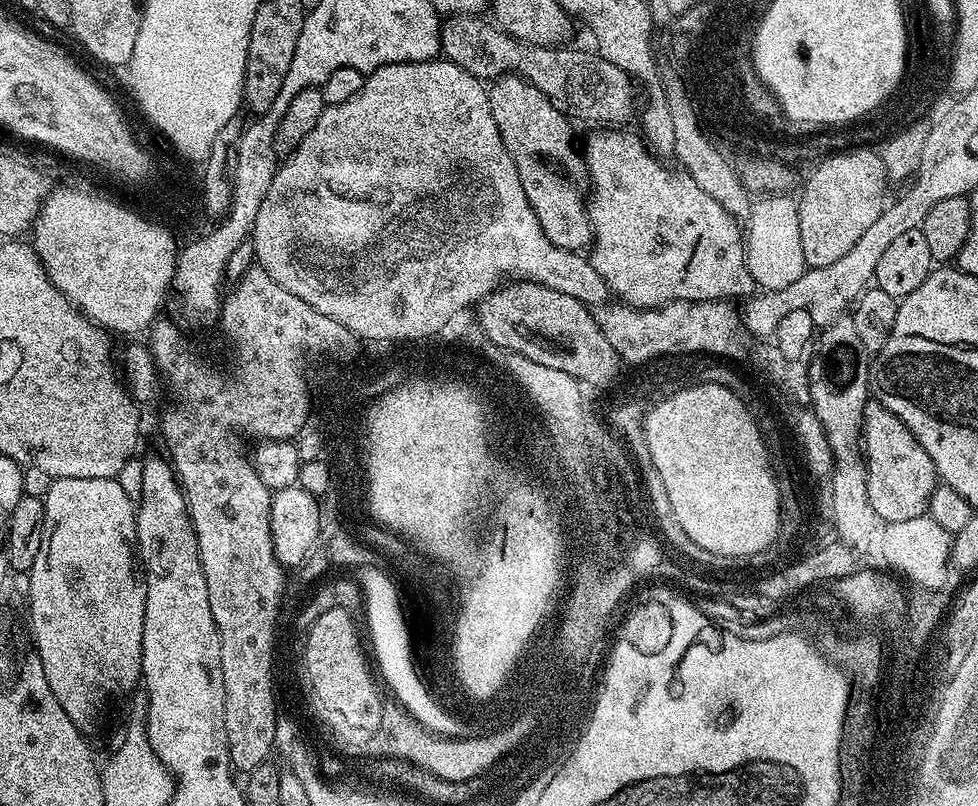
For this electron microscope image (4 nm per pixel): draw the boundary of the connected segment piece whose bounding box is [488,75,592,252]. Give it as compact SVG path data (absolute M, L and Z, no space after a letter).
M502 76L491 85L488 93L490 110L494 114L494 126L498 126L498 134L510 150L510 158L514 158L514 166L518 166L518 178L522 178L522 190L526 190L526 198L538 218L538 222L546 238L567 252L580 252L592 243L592 224L588 220L586 203L586 169L584 157L572 145L572 128L569 117L560 112L528 80L521 76Z

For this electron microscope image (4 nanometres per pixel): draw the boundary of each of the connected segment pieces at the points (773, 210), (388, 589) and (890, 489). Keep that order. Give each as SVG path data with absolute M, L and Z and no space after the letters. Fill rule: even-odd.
M764 194L753 203L746 221L746 243L744 245L744 260L752 275L752 283L757 289L765 292L786 290L793 282L798 282L808 268L806 258L802 254L802 230L798 230L798 214L800 205L788 194Z
M379 565L359 567L356 572L356 581L360 587L363 598L363 615L366 616L366 624L370 634L370 650L372 658L383 680L383 683L392 690L397 700L412 714L413 718L418 720L419 724L425 731L430 731L438 736L453 736L456 739L463 737L466 726L456 722L454 718L448 718L448 714L442 714L426 696L422 686L416 682L416 676L410 668L408 654L404 650L404 628L402 622L396 620L392 622L392 608L394 601L400 596L399 590L396 590L392 582L393 577ZM377 664L377 665L376 665ZM387 683L387 684L386 684Z
M869 399L864 408L862 451L868 465L868 493L874 514L890 524L923 517L932 491L938 486L934 462L905 424L873 399Z

